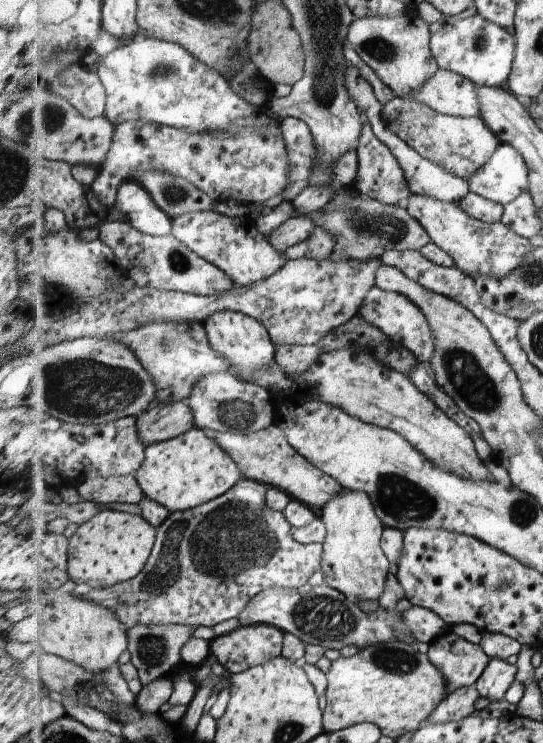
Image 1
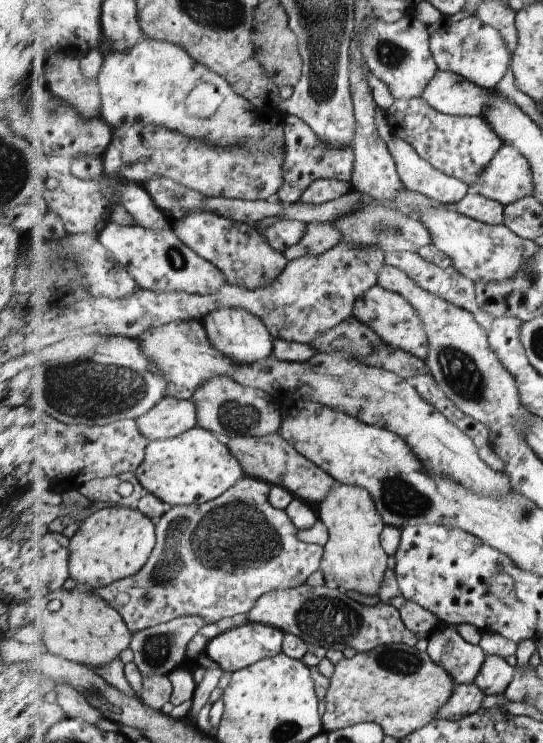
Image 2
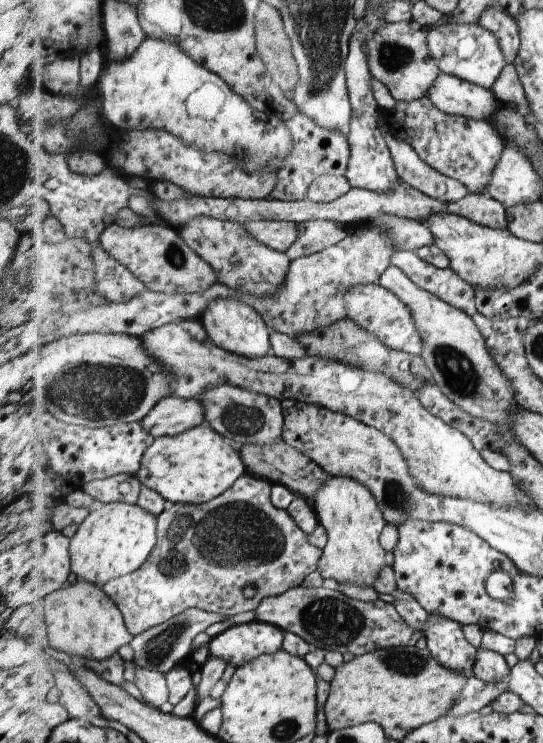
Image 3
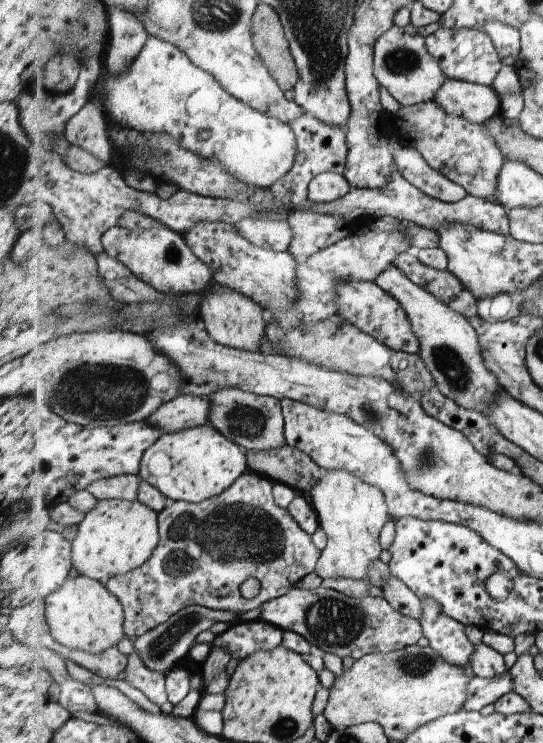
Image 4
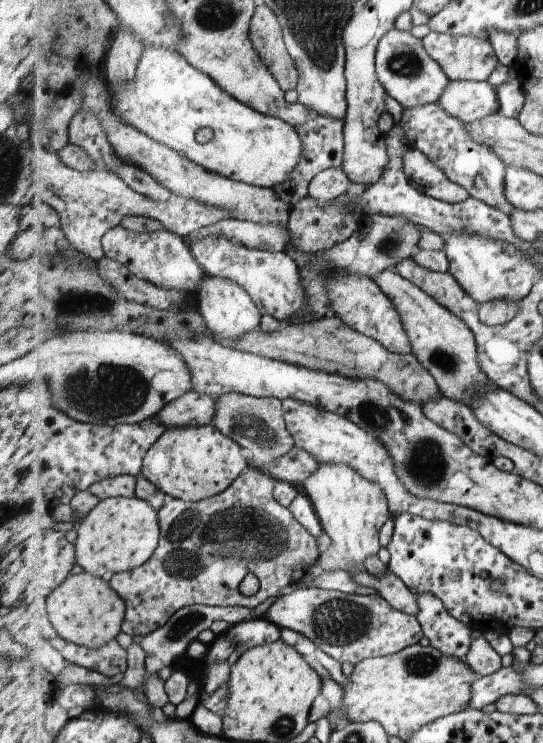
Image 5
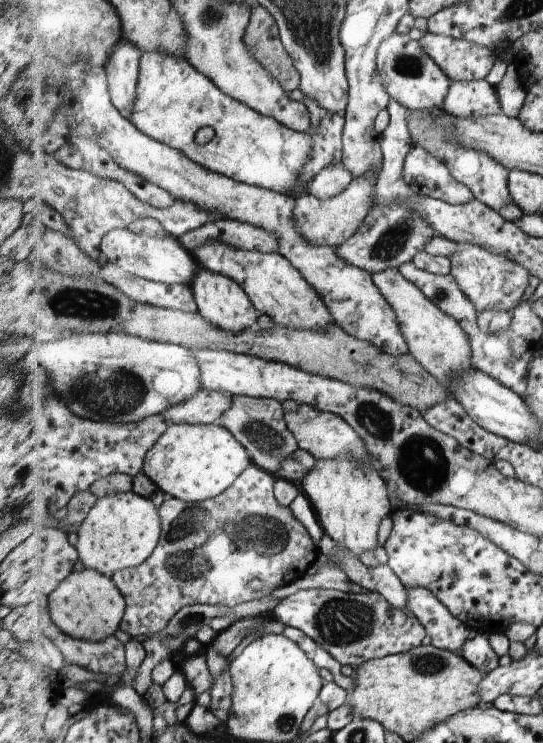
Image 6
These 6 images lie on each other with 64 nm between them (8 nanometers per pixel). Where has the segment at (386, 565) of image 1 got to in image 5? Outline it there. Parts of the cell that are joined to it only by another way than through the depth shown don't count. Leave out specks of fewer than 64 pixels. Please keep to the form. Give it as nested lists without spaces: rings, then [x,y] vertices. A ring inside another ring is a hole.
[[[320,463],[317,472],[305,480],[302,491],[313,503],[324,532],[332,538],[332,545],[320,555],[309,574],[315,577],[339,569],[353,572],[354,566],[365,566],[367,557],[378,554],[381,529],[393,516],[381,483],[367,480],[348,464]]]

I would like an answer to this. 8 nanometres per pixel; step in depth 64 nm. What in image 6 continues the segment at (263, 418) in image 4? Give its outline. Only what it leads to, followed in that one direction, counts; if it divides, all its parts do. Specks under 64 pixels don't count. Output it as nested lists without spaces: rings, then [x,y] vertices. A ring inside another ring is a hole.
[[[245,395],[232,397],[232,407],[215,422],[228,428],[245,445],[251,454],[253,464],[265,469],[268,473],[276,473],[297,449],[300,448],[297,437],[288,427],[283,403],[275,399],[246,397]]]

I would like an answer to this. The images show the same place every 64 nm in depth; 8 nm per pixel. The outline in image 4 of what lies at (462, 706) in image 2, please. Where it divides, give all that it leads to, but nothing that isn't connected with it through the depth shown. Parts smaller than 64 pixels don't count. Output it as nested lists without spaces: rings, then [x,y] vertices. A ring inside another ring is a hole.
[[[511,672],[497,678],[481,678],[473,675],[468,689],[466,709],[468,711],[479,711],[489,704],[494,704],[513,690],[513,678]]]

